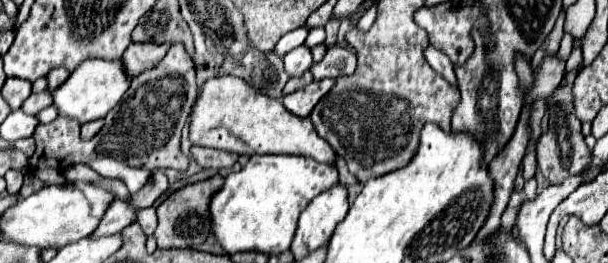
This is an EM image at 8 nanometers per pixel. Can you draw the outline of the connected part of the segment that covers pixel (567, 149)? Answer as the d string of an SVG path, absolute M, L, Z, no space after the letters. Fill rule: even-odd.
M576 70L568 72L564 76L564 86L558 86L548 98L546 98L546 108L548 108L548 130L538 138L536 142L536 158L538 158L538 168L542 176L550 184L558 184L568 174L578 174L578 170L586 168L586 162L590 162L590 150L584 142L584 136L580 132L582 122L576 118L574 112L574 96L572 96L572 86L576 80Z

